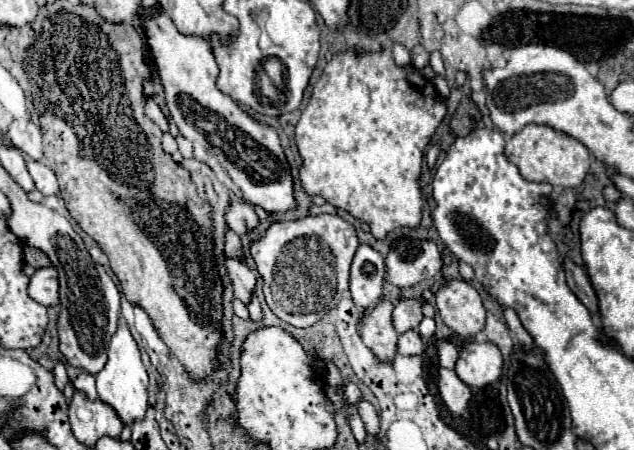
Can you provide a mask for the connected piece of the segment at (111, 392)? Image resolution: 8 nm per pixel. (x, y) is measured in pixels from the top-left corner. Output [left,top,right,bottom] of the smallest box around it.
[95,325,149,425]

